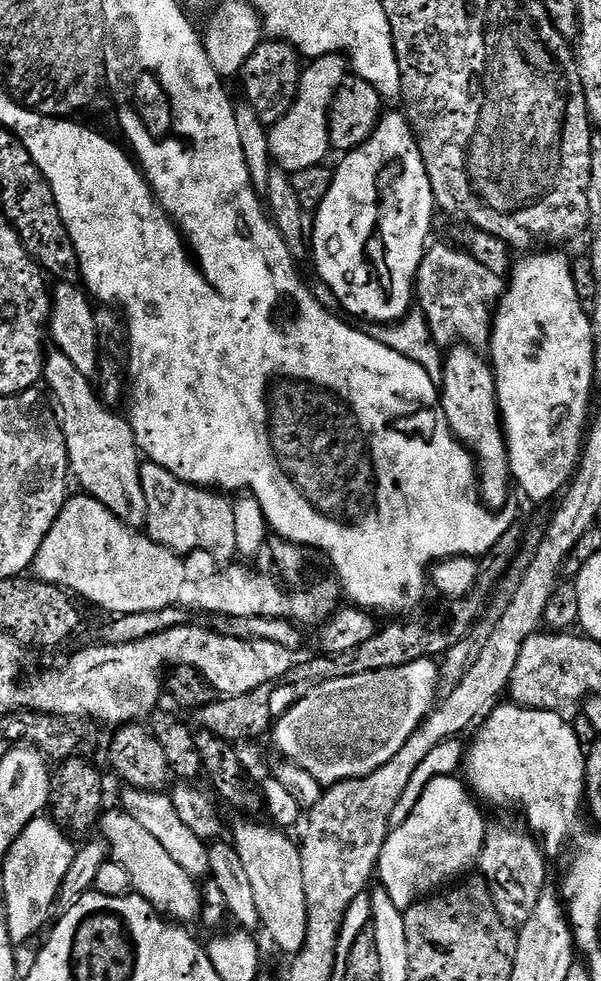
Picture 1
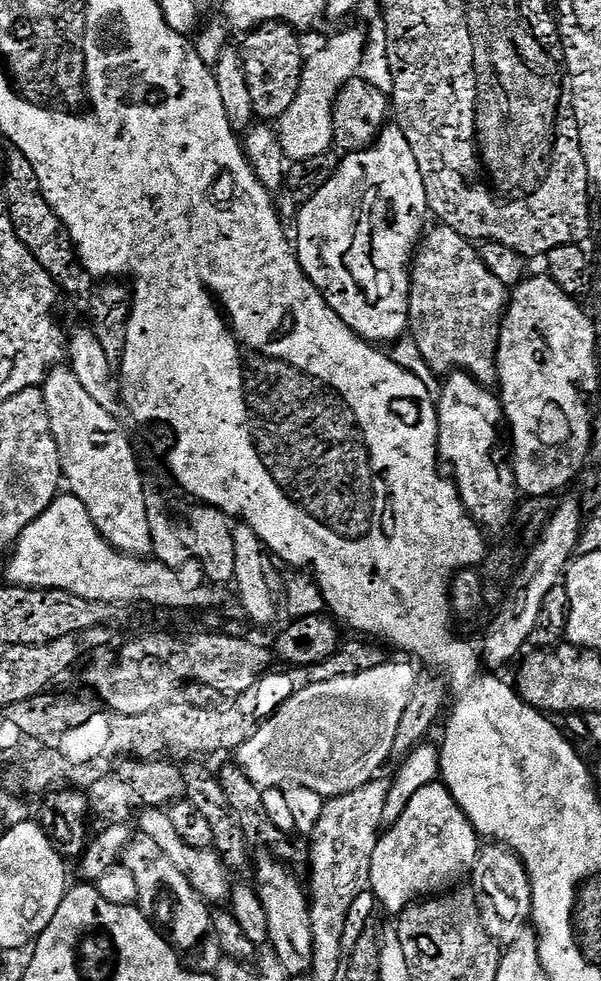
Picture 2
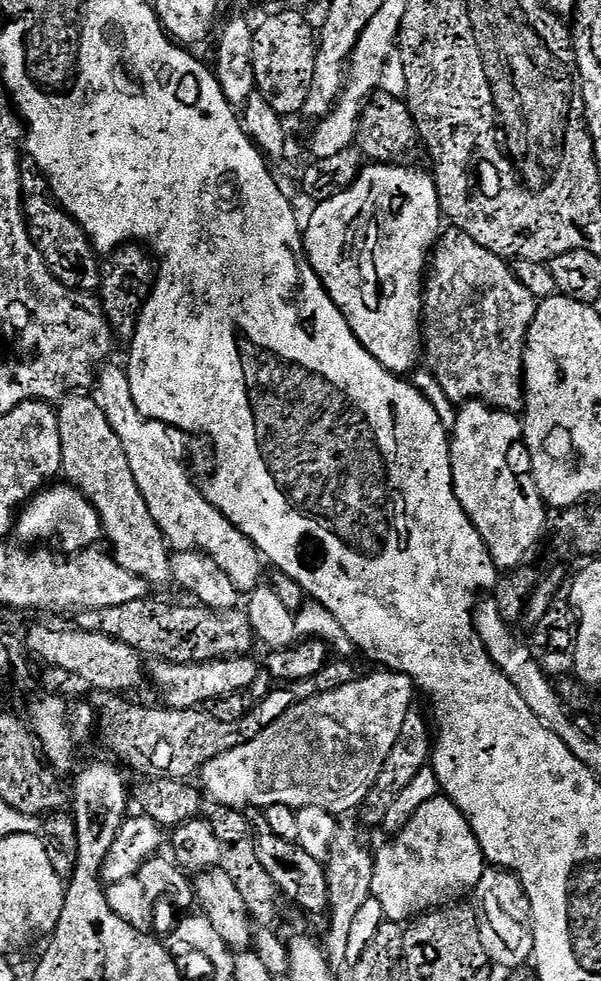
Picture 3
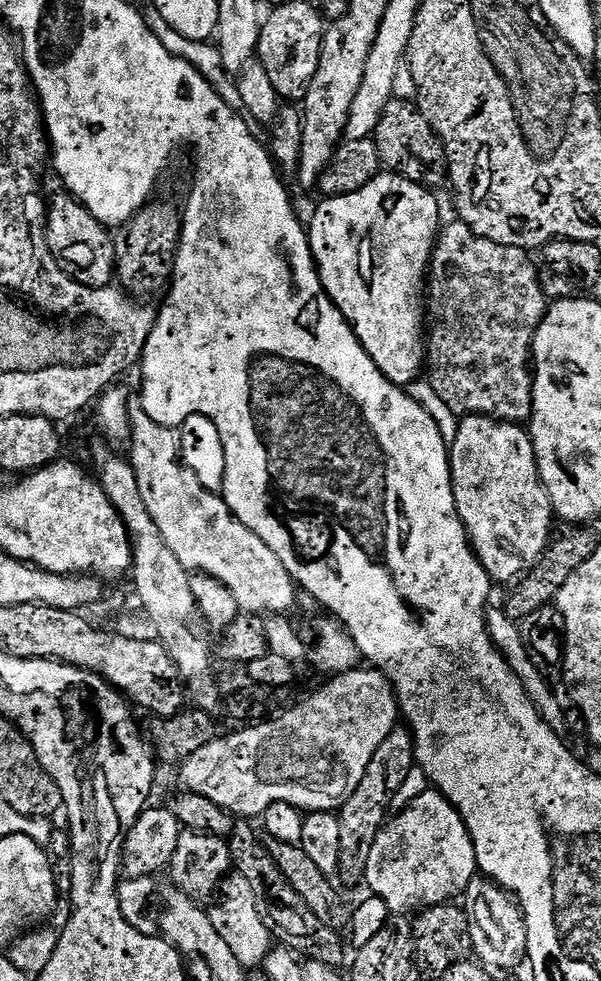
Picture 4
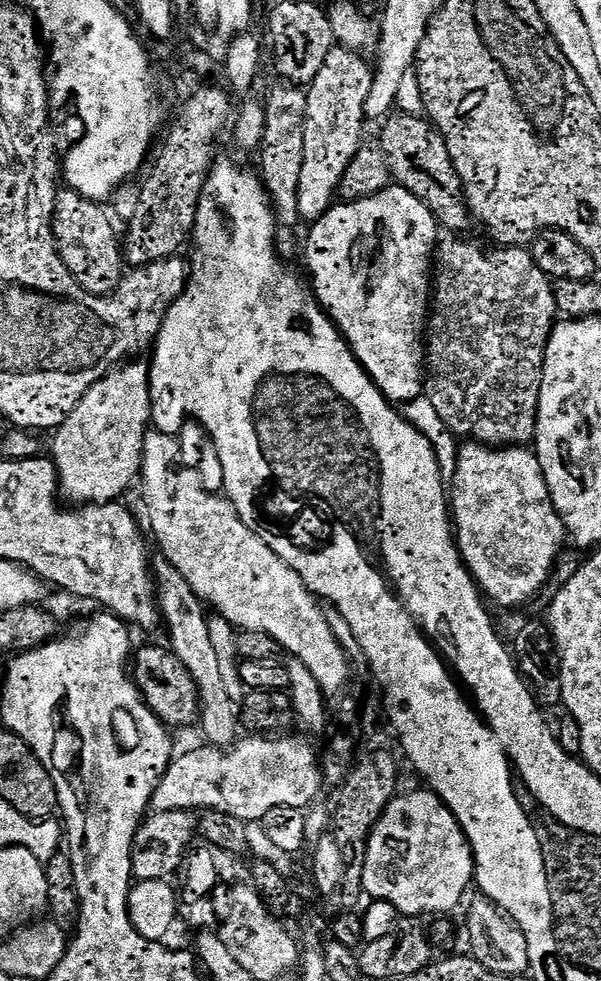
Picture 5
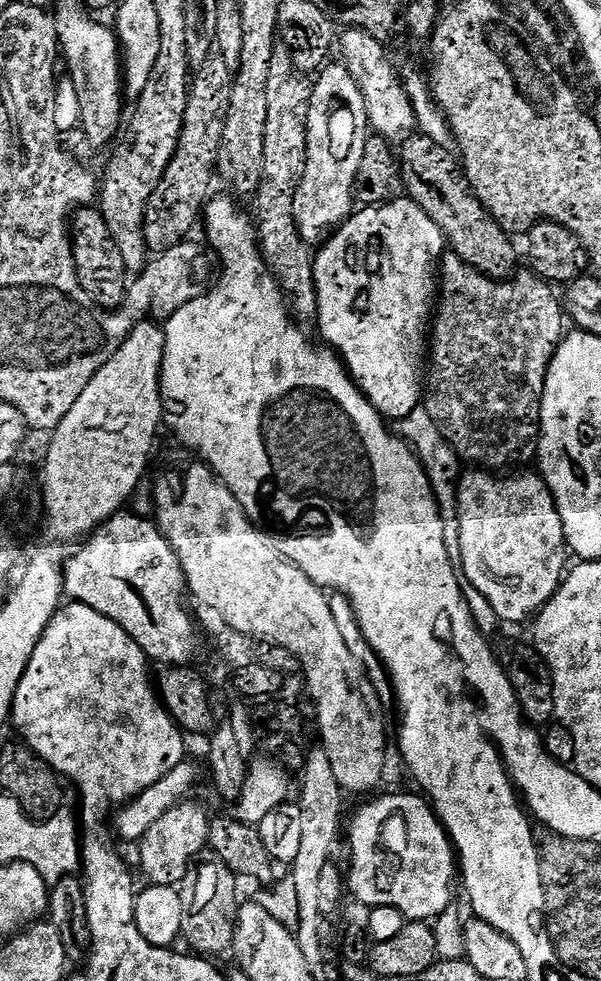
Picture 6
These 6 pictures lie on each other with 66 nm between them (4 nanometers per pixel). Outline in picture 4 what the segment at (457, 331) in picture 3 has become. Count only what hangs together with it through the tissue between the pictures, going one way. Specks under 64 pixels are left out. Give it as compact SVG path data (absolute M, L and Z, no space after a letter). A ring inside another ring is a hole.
M463 222L455 223L445 223L439 229L426 276L426 379L432 383L434 394L457 417L471 414L491 416L493 420L527 421L532 415L532 342L550 307L541 277L536 277L527 251L476 237Z

